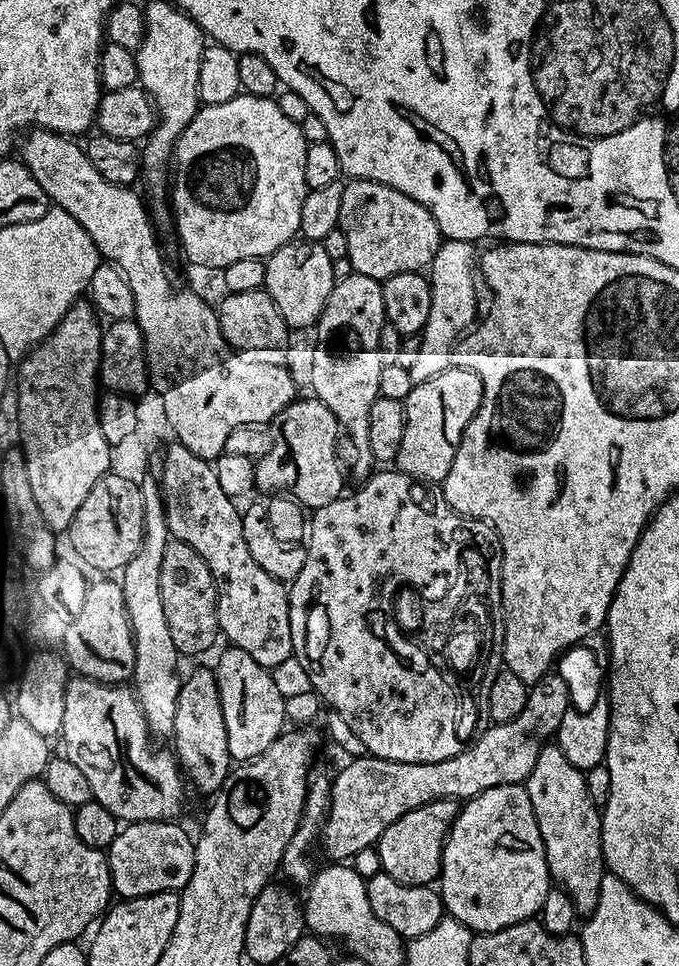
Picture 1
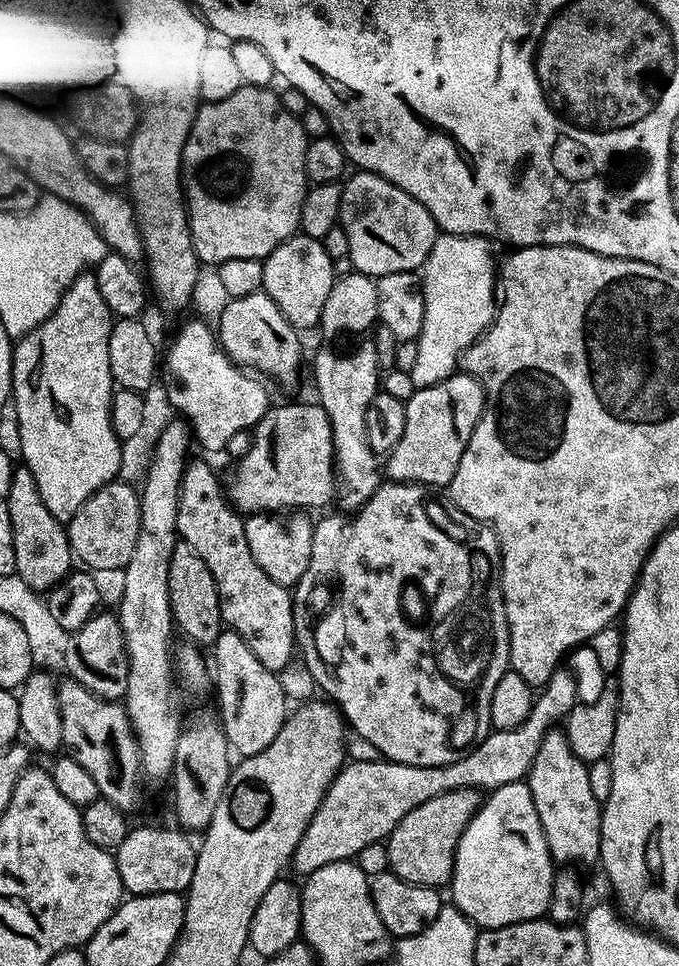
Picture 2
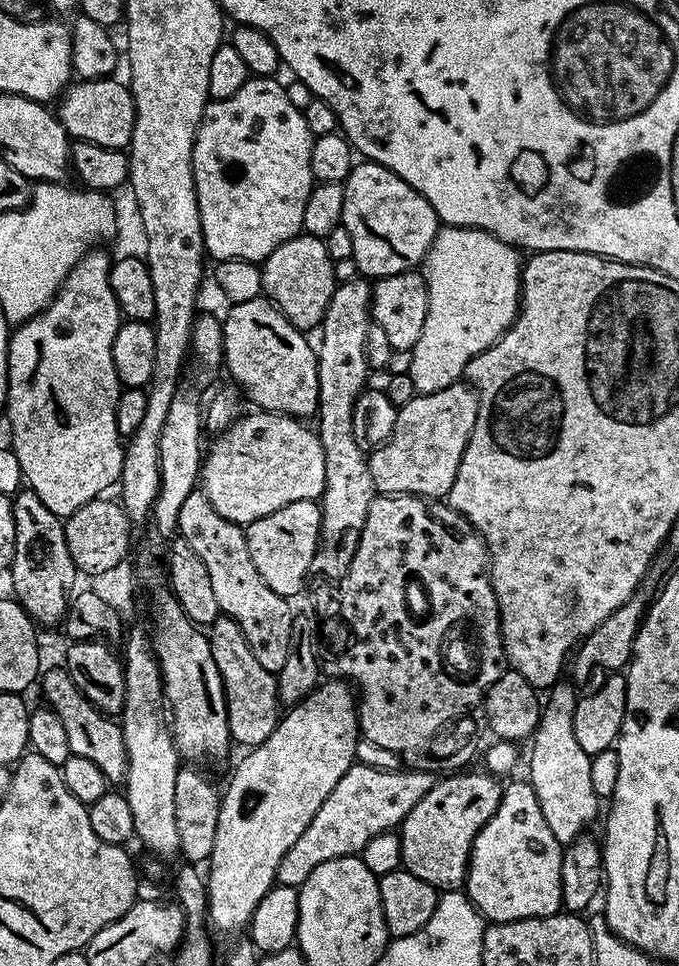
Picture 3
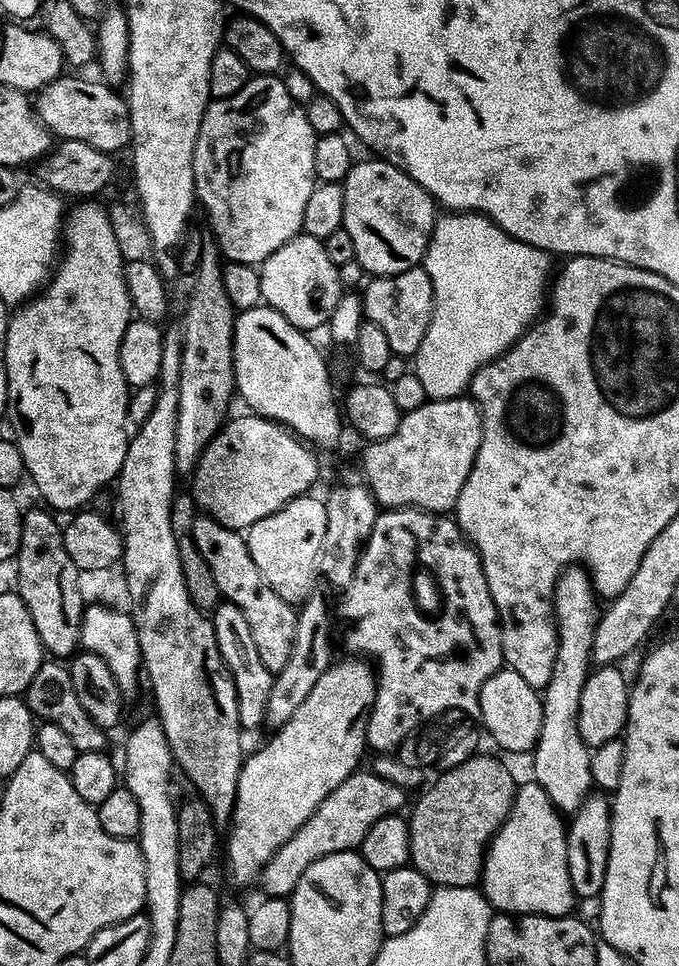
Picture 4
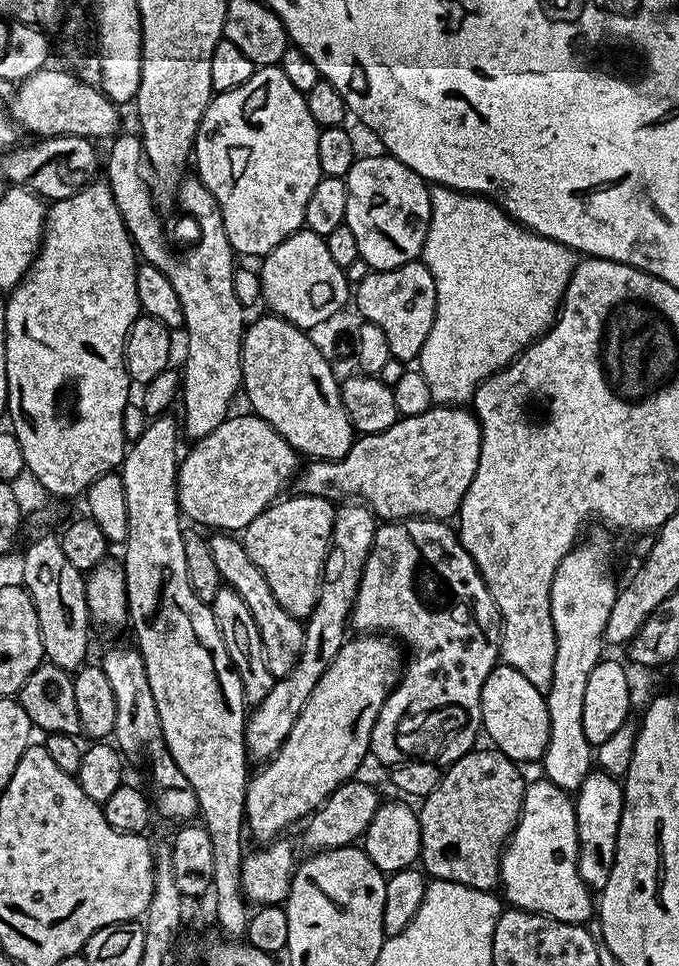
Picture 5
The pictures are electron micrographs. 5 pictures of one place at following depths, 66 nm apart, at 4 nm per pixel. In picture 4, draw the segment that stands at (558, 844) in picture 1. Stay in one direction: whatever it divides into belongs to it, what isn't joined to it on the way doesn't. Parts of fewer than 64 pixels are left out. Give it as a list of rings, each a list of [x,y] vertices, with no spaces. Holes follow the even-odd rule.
[[[576,567],[563,569],[556,580],[554,607],[560,644],[556,648],[554,674],[550,674],[550,682],[542,690],[542,730],[530,756],[532,768],[536,771],[535,783],[546,790],[553,804],[564,814],[576,813],[594,784],[592,752],[582,742],[582,734],[578,734],[578,706],[582,702],[582,686],[586,686],[588,673],[593,667],[592,649],[596,646],[596,626],[600,622],[602,608],[596,605],[591,578]]]

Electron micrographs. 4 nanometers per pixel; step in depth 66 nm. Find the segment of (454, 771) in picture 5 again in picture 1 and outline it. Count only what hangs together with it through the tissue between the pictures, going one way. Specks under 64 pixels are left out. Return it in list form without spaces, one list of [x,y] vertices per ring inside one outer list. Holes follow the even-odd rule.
[[[451,798],[431,800],[428,804],[402,814],[398,822],[386,826],[374,845],[382,871],[403,884],[431,885],[439,877],[444,841],[448,838],[452,823],[456,821],[457,811],[457,801]]]

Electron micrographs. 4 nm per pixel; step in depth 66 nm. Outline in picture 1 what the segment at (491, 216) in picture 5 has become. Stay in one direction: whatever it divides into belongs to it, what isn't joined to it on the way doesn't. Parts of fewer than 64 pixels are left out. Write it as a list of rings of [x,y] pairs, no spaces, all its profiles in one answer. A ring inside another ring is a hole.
[[[445,239],[440,249],[434,254],[430,265],[430,279],[432,281],[432,305],[430,318],[426,318],[426,326],[422,333],[422,351],[414,362],[414,366],[407,368],[413,384],[421,384],[438,374],[442,374],[452,364],[452,350],[456,341],[473,327],[476,316],[476,280],[478,284],[478,252],[467,240]]]

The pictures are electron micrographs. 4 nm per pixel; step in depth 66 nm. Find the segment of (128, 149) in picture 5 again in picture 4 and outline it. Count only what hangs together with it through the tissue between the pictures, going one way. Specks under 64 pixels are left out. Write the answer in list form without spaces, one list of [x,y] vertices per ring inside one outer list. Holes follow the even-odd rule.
[[[209,246],[200,256],[196,285],[184,308],[184,345],[182,346],[182,374],[178,382],[178,418],[174,438],[174,462],[180,474],[196,471],[196,463],[204,447],[224,427],[229,415],[228,403],[234,400],[234,350],[232,339],[236,316],[230,298],[226,298],[222,260],[215,247]]]

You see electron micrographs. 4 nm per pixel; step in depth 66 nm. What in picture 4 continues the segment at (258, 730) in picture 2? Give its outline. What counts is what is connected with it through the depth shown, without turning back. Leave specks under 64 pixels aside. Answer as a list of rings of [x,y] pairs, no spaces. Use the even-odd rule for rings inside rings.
[[[227,602],[216,605],[210,619],[214,626],[214,638],[218,642],[218,650],[232,675],[234,690],[238,698],[238,718],[241,729],[261,727],[266,714],[266,702],[270,702],[270,690],[274,674],[262,666],[262,658],[258,658],[258,649],[254,646],[254,637],[250,634],[250,625],[246,622],[242,610]]]

